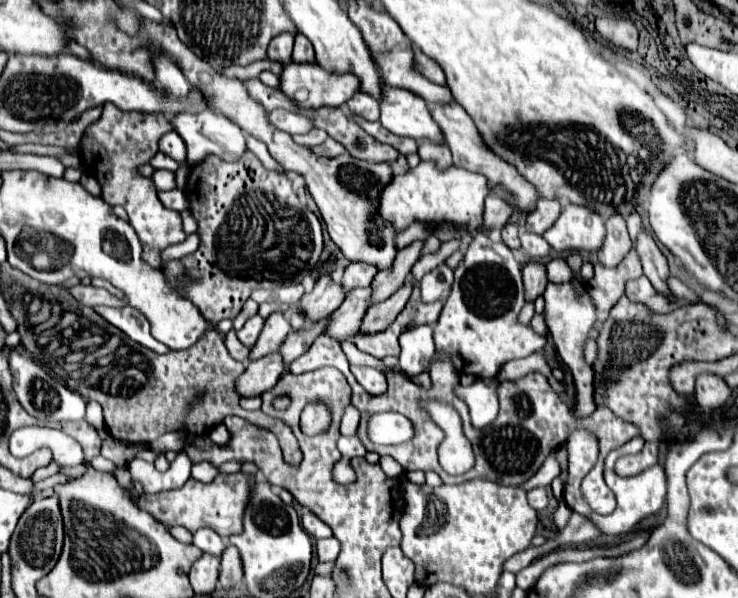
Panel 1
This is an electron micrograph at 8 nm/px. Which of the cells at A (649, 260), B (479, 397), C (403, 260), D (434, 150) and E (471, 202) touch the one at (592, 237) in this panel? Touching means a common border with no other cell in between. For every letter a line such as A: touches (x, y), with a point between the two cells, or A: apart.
A: apart
B: apart
C: apart
D: apart
E: apart

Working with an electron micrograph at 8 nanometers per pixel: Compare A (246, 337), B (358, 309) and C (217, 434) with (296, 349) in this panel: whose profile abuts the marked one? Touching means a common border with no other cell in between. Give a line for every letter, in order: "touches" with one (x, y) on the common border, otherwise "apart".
A: apart
B: touches (327, 325)
C: apart

